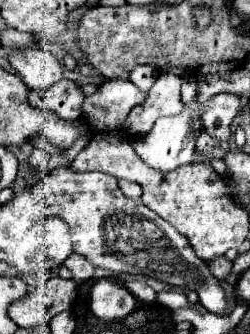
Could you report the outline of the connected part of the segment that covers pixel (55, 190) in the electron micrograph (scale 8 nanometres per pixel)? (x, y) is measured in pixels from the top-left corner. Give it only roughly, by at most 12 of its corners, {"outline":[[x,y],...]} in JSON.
{"outline":[[57,167],[27,191],[113,273],[227,297],[183,235],[117,177]]}

